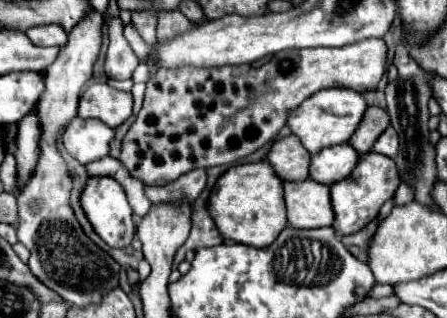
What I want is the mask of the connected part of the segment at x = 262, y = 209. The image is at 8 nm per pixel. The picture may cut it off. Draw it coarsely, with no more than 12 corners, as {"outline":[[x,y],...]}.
{"outline":[[268,162],[228,168],[206,206],[220,236],[268,246],[286,226]]}

